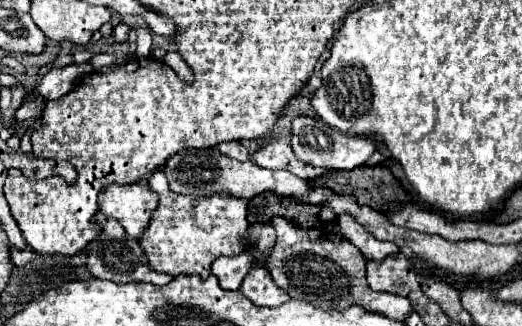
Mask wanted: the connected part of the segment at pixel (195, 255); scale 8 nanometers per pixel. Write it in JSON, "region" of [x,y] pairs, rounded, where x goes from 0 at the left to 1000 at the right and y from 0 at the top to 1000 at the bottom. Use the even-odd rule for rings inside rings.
{"region":[[[310,521],[295,528],[280,564],[303,589],[307,626],[291,656],[287,693],[280,699],[268,755],[284,785],[291,828],[341,847],[379,840],[387,859],[402,847],[402,810],[418,785],[444,785],[471,761],[471,724],[479,681],[471,675],[475,613],[448,601],[352,601],[330,589]]]}

